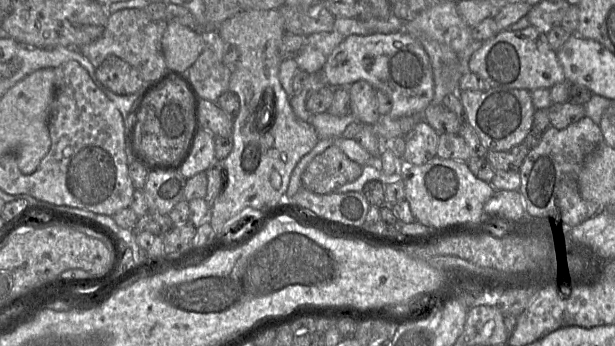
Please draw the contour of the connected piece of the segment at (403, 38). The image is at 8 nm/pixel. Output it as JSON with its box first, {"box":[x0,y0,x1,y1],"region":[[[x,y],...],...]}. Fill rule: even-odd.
{"box":[290,30,434,121],"region":[[[402,30],[390,34],[348,36],[329,55],[320,72],[309,74],[301,92],[290,97],[290,105],[299,119],[309,121],[312,116],[307,110],[309,85],[349,87],[359,80],[367,81],[377,91],[388,94],[392,107],[390,112],[383,116],[391,120],[412,114],[422,114],[434,100],[434,76],[430,58],[422,44]]]}

